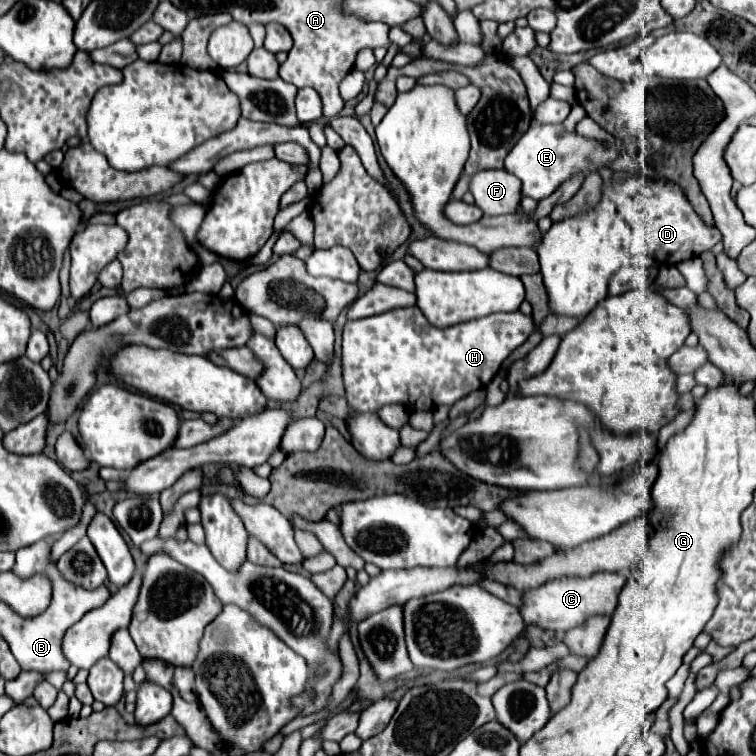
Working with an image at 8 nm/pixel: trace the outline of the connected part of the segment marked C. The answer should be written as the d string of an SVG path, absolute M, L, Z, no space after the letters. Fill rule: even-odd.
M594 573L590 577L568 577L548 581L538 589L524 591L524 605L520 613L526 625L538 625L552 631L568 631L572 627L584 625L590 617L612 615L618 605L618 595L626 583L620 573Z

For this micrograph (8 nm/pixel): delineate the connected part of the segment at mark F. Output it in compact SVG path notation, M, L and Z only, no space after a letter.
M504 169L478 171L470 181L470 191L484 215L516 213L522 199L520 179Z

